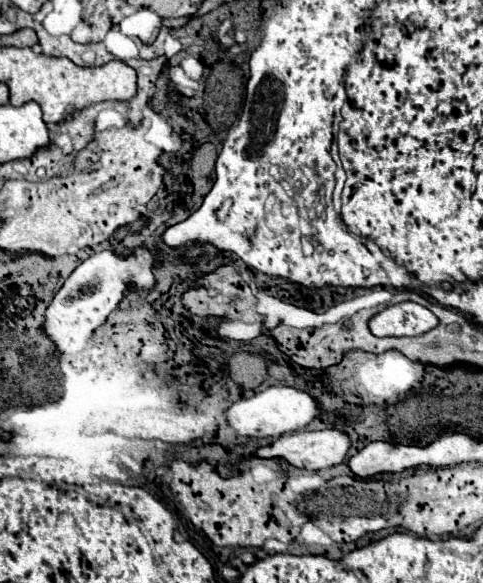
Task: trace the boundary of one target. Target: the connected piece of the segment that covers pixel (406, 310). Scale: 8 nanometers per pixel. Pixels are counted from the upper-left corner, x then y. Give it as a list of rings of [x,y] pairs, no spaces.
[[[397,303],[369,319],[369,329],[375,337],[413,337],[437,325],[437,317],[419,303]]]

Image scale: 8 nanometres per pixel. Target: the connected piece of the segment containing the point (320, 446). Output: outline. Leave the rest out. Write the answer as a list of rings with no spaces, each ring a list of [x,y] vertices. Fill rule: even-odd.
[[[339,429],[297,431],[297,433],[283,435],[283,437],[275,439],[271,445],[259,447],[255,451],[255,457],[259,457],[259,459],[285,459],[293,467],[303,467],[303,469],[309,469],[309,471],[321,471],[321,469],[343,463],[347,449],[349,449],[349,437]]]

